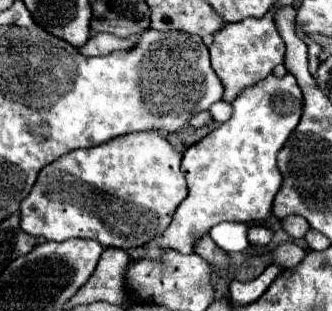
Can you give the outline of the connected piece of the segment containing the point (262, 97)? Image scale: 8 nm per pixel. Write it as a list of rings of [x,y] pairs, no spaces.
[[[286,73],[284,77],[268,75],[234,99],[232,107],[234,113],[226,123],[186,149],[182,173],[188,183],[188,195],[174,211],[172,221],[162,235],[150,239],[142,247],[128,249],[132,259],[162,261],[162,253],[168,249],[192,253],[194,241],[216,223],[264,221],[272,213],[272,199],[282,185],[276,155],[300,121],[304,107],[302,89],[292,73]]]

